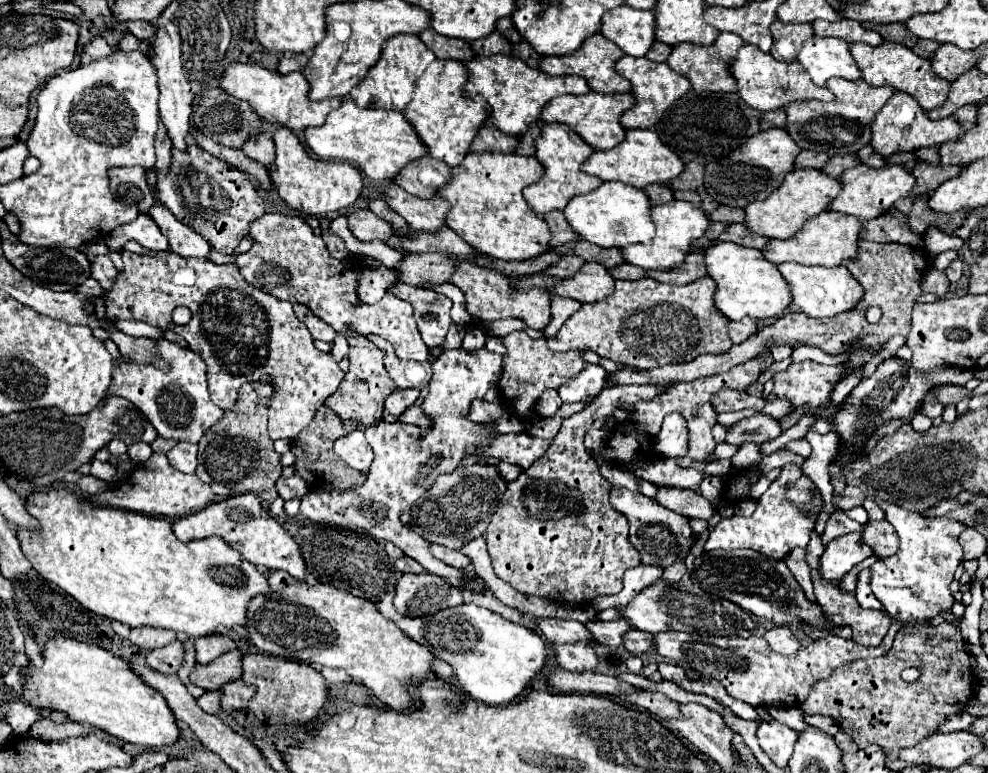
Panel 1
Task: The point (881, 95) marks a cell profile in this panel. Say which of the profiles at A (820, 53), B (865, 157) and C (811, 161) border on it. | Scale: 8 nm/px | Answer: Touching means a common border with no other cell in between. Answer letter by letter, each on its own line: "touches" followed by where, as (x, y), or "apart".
A: touches (842, 78)
B: touches (862, 147)
C: touches (816, 151)

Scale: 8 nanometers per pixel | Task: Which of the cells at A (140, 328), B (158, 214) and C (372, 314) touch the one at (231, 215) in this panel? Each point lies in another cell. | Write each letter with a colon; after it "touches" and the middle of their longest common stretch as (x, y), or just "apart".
A: apart
B: touches (185, 224)
C: touches (255, 219)

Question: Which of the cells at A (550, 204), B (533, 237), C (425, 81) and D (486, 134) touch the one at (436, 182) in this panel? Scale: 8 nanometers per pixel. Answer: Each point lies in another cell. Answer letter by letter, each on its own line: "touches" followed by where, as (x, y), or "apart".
A: apart
B: touches (445, 184)
C: touches (439, 160)
D: apart

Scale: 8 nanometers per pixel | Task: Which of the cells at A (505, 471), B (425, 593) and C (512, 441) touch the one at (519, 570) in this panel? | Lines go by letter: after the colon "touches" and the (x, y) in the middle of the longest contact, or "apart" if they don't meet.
A: touches (515, 478)
B: apart
C: touches (538, 459)

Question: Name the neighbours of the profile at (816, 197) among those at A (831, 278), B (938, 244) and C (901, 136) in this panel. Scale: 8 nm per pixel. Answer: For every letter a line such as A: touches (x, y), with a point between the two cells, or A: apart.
A: apart
B: apart
C: apart

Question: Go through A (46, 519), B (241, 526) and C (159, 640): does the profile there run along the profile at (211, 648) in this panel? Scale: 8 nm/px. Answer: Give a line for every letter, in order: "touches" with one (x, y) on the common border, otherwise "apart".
A: touches (206, 635)
B: apart
C: apart

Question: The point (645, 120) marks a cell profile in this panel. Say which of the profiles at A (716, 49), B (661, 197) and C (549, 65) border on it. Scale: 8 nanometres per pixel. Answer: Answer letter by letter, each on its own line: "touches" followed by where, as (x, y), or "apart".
A: touches (679, 73)
B: apart
C: touches (622, 75)

